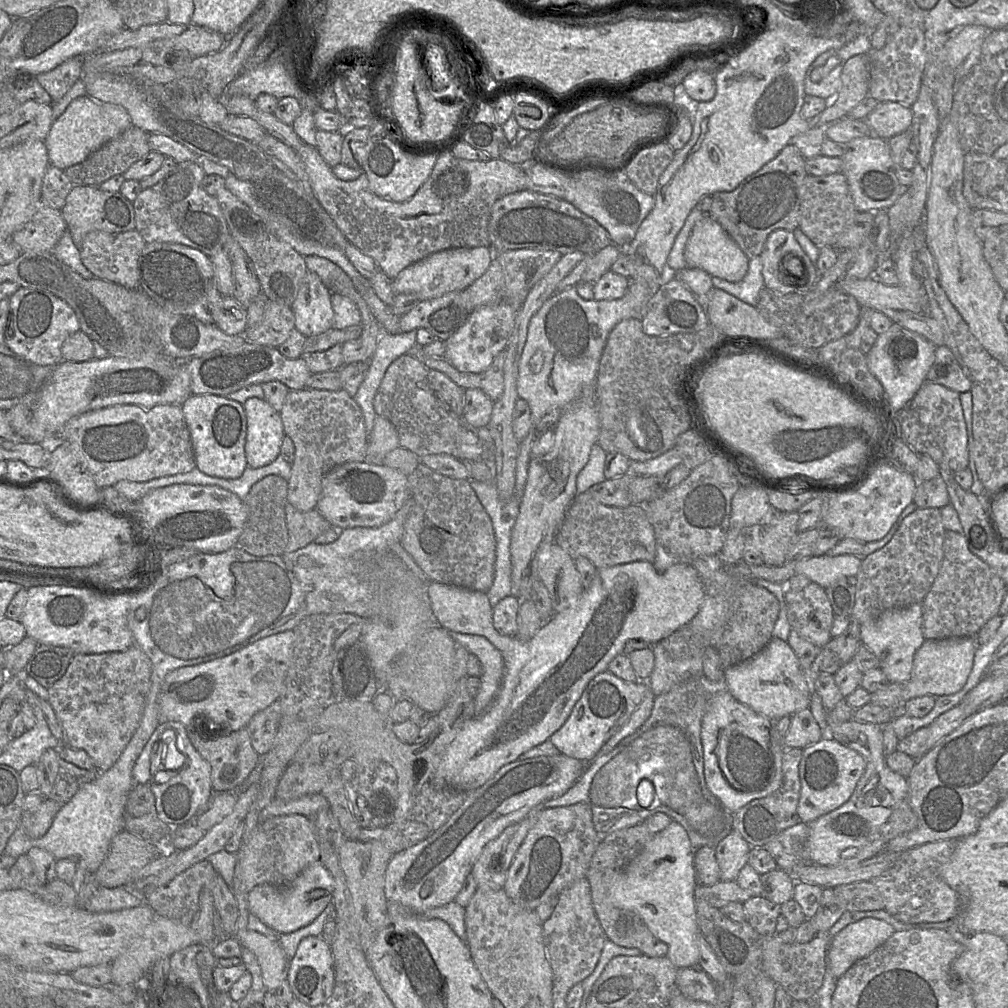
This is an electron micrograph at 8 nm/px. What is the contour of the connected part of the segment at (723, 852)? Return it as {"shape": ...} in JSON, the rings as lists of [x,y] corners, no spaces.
{"shape":[[[732,829],[714,847],[721,881],[732,881],[736,879],[742,867],[747,864],[751,848],[751,845],[735,829]]]}

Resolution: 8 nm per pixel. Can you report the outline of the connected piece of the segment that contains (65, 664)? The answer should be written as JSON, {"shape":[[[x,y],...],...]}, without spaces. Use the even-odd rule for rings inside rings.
{"shape":[[[39,644],[26,665],[26,672],[48,689],[66,673],[74,656],[69,648]]]}

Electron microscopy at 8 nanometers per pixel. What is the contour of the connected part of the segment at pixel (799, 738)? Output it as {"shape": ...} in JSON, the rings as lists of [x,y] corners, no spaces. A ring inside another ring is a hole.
{"shape":[[[808,707],[791,716],[791,723],[783,738],[783,743],[786,748],[804,749],[822,738],[824,738],[822,729]]]}

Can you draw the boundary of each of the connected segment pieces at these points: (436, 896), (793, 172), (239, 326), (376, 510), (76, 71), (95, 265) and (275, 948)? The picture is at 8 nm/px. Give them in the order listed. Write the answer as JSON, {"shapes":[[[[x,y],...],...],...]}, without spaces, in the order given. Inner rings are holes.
{"shapes":[[[[561,753],[516,760],[504,765],[481,787],[470,791],[461,807],[443,826],[424,840],[391,857],[385,872],[386,899],[417,913],[453,902],[484,846],[504,829],[525,818],[536,806],[565,794],[583,775],[584,768],[584,762]]],[[[787,144],[758,171],[744,179],[730,192],[716,192],[707,213],[718,222],[736,242],[748,259],[762,252],[768,235],[776,229],[793,231],[798,228],[799,210],[803,196],[805,158],[793,144]]],[[[222,296],[211,314],[213,324],[229,335],[241,335],[247,329],[247,309],[234,297]]],[[[347,462],[331,469],[322,480],[322,491],[315,508],[331,524],[341,529],[355,526],[377,527],[390,521],[410,498],[408,476],[382,464]]],[[[72,57],[54,69],[38,74],[37,80],[49,93],[52,101],[60,100],[73,84],[79,80],[82,57]]],[[[136,229],[122,233],[92,231],[82,242],[80,256],[86,268],[95,277],[130,289],[138,289],[138,260],[145,245],[145,240]]],[[[238,929],[234,938],[255,954],[267,990],[275,992],[287,977],[290,963],[278,940],[255,931]]]]}

